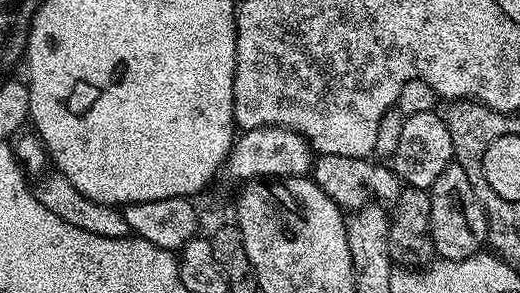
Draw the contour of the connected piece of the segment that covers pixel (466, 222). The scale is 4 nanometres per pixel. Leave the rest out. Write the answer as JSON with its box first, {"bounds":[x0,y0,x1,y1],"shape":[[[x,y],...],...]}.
{"bounds":[428,162,488,261],"shape":[[[452,162],[440,177],[428,188],[431,197],[430,235],[434,242],[434,254],[439,259],[460,261],[483,250],[488,243],[488,221],[468,173],[458,162]]]}

